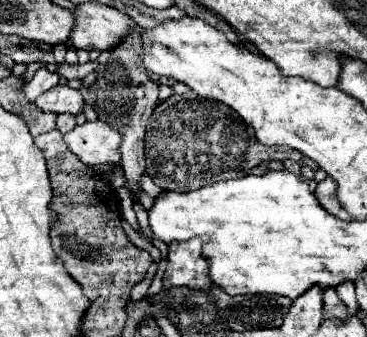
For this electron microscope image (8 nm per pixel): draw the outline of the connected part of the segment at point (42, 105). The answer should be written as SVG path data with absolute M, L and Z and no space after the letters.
M57 85L49 91L45 91L45 95L41 95L35 103L37 109L45 111L45 113L81 113L83 109L83 99L79 89L73 89L69 85Z

